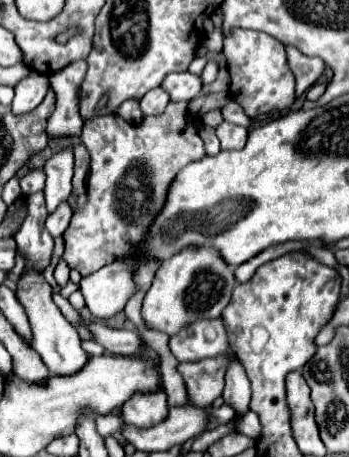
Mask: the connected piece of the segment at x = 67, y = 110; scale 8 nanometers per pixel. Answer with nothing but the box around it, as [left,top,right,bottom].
[47,61,87,137]

